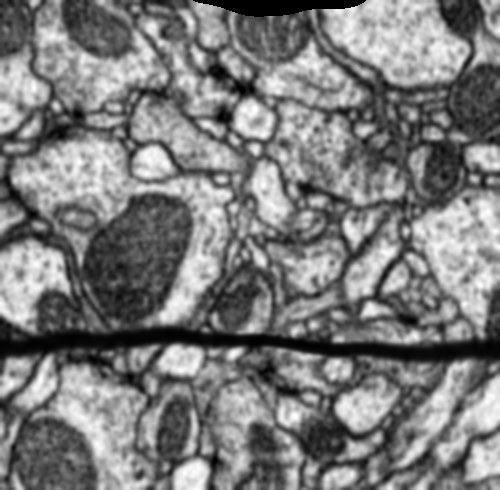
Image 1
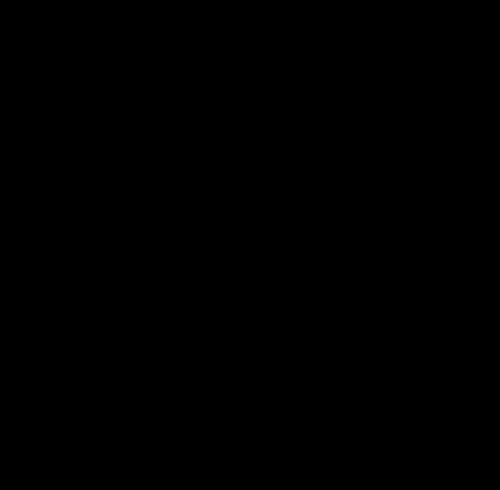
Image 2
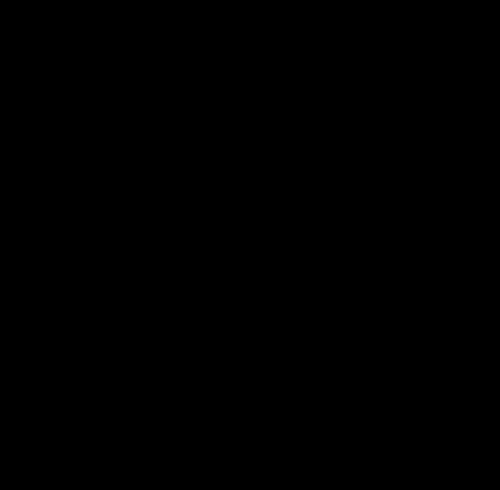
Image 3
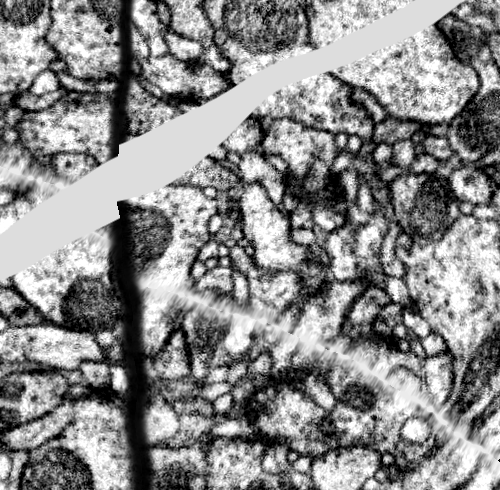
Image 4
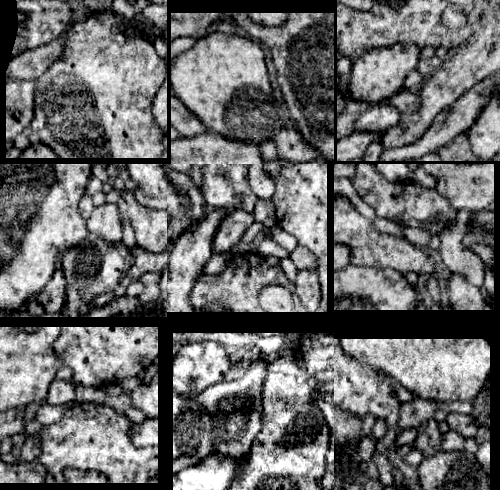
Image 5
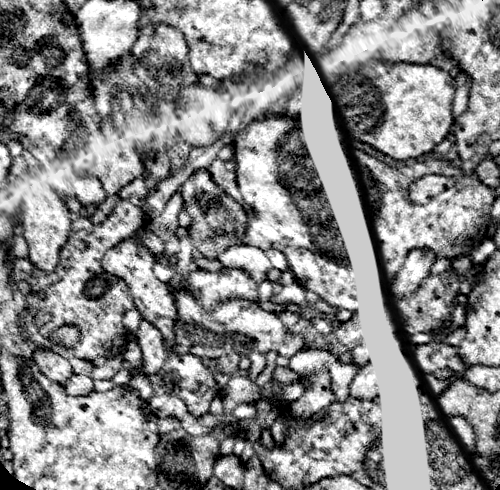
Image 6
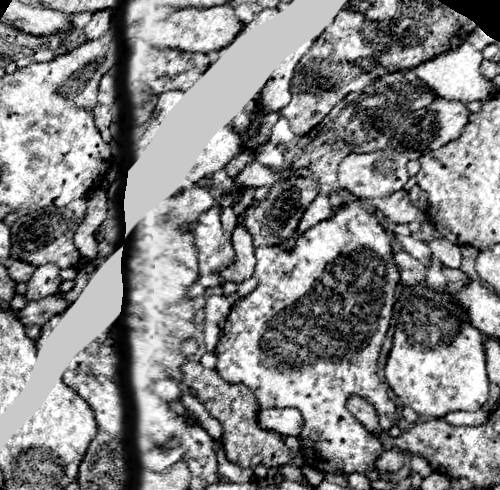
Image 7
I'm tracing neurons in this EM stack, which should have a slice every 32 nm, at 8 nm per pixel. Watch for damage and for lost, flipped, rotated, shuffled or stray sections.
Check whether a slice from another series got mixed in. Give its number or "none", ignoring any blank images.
none

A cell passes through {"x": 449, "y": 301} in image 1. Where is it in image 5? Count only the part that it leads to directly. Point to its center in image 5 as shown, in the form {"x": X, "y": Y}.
{"x": 304, "y": 260}

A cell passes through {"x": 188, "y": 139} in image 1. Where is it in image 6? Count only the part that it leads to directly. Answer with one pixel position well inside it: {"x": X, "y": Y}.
{"x": 427, "y": 311}

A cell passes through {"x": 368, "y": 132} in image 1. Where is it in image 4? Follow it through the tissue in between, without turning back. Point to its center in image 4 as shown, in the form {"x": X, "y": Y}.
{"x": 341, "y": 163}

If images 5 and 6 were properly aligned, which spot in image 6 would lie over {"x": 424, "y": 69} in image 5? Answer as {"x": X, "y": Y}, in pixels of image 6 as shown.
{"x": 20, "y": 261}

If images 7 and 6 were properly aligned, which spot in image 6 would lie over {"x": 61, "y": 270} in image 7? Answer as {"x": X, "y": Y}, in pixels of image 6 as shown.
{"x": 221, "y": 450}

